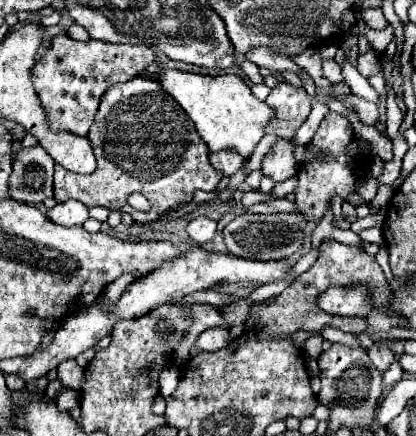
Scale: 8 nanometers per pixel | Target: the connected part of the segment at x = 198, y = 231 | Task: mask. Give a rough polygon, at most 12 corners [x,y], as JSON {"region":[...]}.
{"region":[[206,216],[186,226],[194,244],[204,246],[216,234],[216,222]]}

